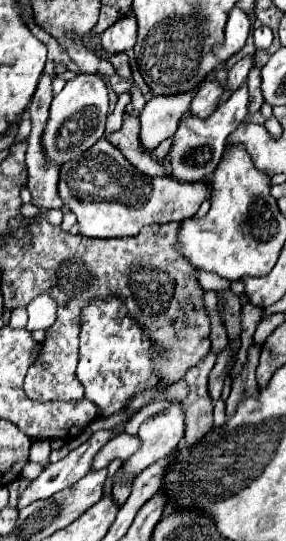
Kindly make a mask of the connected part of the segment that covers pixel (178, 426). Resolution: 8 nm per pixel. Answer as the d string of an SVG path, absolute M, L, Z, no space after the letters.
M174 404L168 410L148 418L140 426L138 438L138 452L130 456L130 460L126 460L122 468L112 476L112 486L118 482L134 480L144 468L178 448L180 440L184 438L184 414L180 410L180 404Z

